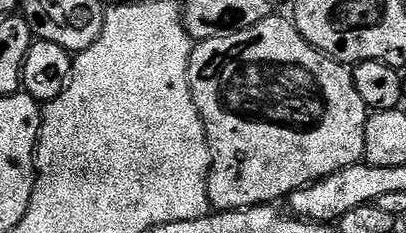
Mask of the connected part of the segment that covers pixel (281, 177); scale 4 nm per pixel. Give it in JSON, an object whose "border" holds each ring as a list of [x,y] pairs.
{"border":[[[272,17],[253,25],[253,29],[241,29],[241,33],[229,33],[229,37],[213,37],[194,44],[189,69],[189,89],[193,105],[197,105],[197,113],[205,125],[207,144],[211,150],[211,176],[209,177],[209,201],[212,208],[217,211],[244,211],[247,207],[262,207],[275,205],[286,200],[297,189],[307,187],[311,183],[321,181],[333,173],[337,173],[346,167],[363,159],[365,149],[365,125],[369,109],[361,96],[357,94],[357,85],[353,85],[351,71],[344,64],[330,59],[325,53],[321,53],[295,27],[290,18],[278,19]]]}

